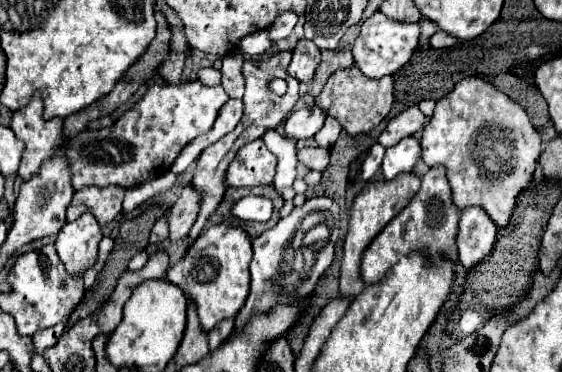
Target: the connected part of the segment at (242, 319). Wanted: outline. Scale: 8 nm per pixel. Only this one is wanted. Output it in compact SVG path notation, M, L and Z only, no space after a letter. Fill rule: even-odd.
M318 196L308 198L300 208L294 208L286 218L280 218L274 228L266 230L262 236L252 240L254 246L254 258L250 264L252 288L244 308L236 316L236 328L242 328L254 314L266 312L276 302L294 302L296 298L308 296L314 290L322 272L334 260L338 226L340 226L340 206L328 196ZM314 212L318 212L316 224L304 234L300 230L300 224L308 214Z

